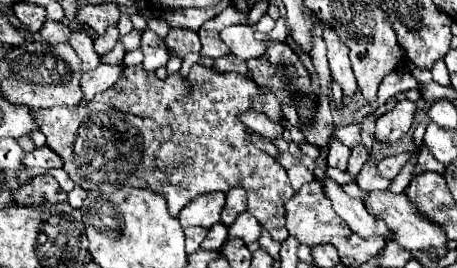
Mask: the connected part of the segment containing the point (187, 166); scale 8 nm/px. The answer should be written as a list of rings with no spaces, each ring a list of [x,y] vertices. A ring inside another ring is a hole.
[[[199,64],[193,66],[193,84],[193,94],[185,98],[185,80],[181,74],[159,80],[155,72],[147,72],[143,66],[131,66],[123,70],[115,86],[97,94],[91,102],[35,110],[35,116],[41,132],[47,136],[47,146],[63,158],[63,170],[83,190],[111,194],[121,186],[153,188],[153,192],[165,196],[169,214],[175,218],[187,202],[205,192],[229,192],[241,186],[247,190],[247,212],[253,214],[277,242],[283,242],[289,236],[285,230],[285,202],[295,190],[289,184],[287,170],[249,140],[249,128],[239,118],[251,110],[251,98],[259,94],[259,86],[239,72],[219,74]]]

